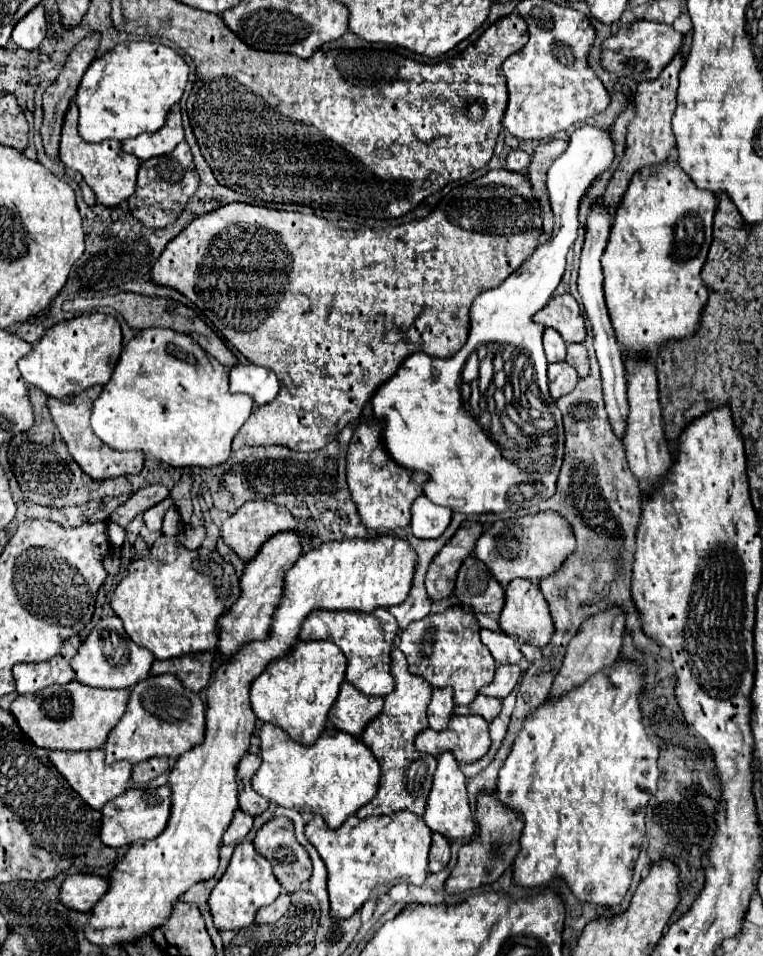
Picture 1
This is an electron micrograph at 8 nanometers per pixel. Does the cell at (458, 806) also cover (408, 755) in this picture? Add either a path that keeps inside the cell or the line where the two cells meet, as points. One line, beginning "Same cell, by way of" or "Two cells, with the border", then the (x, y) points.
Two cells, with the border (423, 816), (423, 814), (425, 813), (425, 808), (428, 802), (430, 791), (432, 790), (434, 773), (437, 769), (437, 758)

